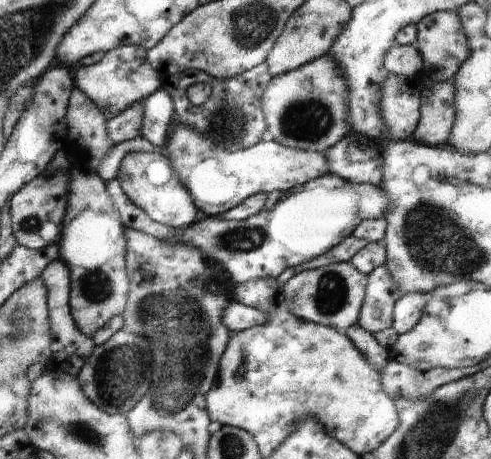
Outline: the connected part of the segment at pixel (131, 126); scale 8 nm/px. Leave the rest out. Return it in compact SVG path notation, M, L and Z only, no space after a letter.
M140 102L124 109L122 113L118 113L116 117L107 121L106 129L109 131L109 138L114 145L142 136L142 113L144 113L144 109Z

